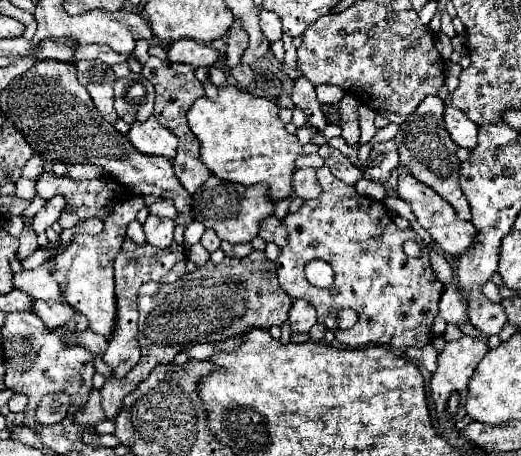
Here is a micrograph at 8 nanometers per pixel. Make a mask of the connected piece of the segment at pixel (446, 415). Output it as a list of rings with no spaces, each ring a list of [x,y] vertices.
[[[461,335],[457,341],[449,341],[445,349],[439,353],[439,367],[431,377],[431,397],[435,403],[437,421],[441,427],[455,427],[459,419],[465,417],[465,403],[467,403],[467,381],[473,375],[473,369],[487,353],[487,343],[483,337]]]

